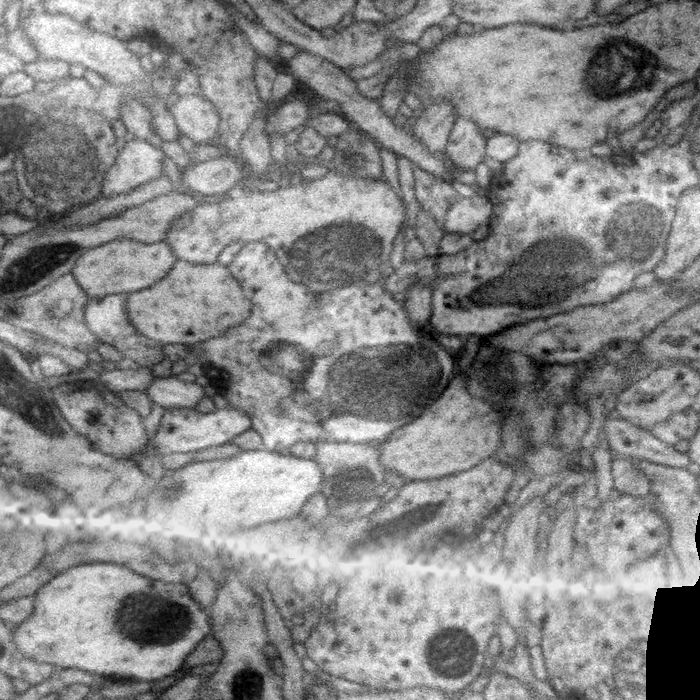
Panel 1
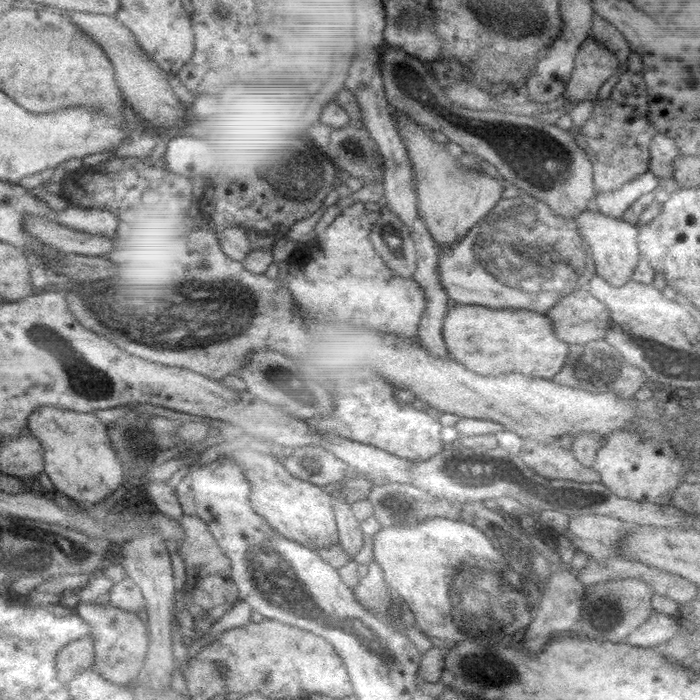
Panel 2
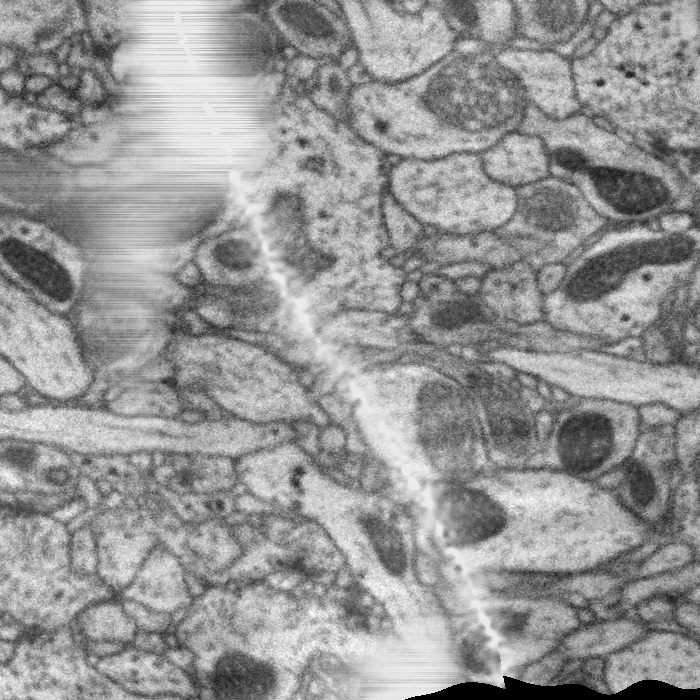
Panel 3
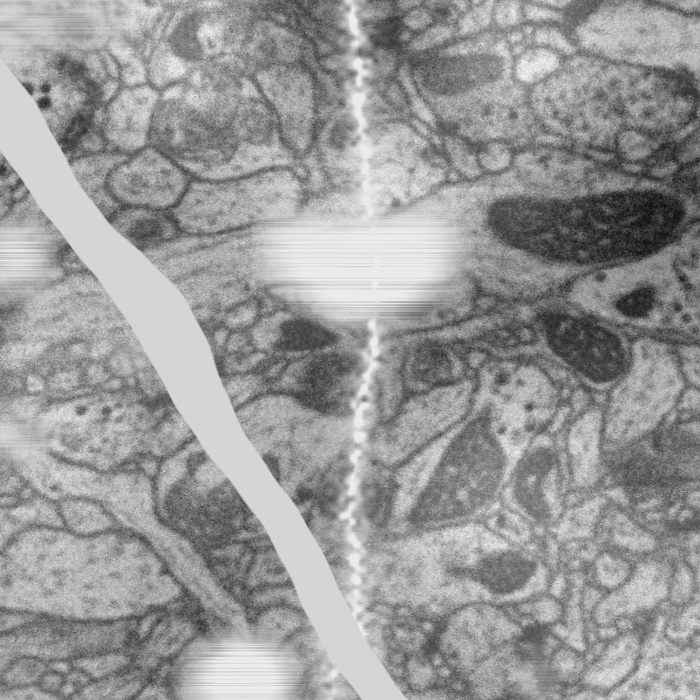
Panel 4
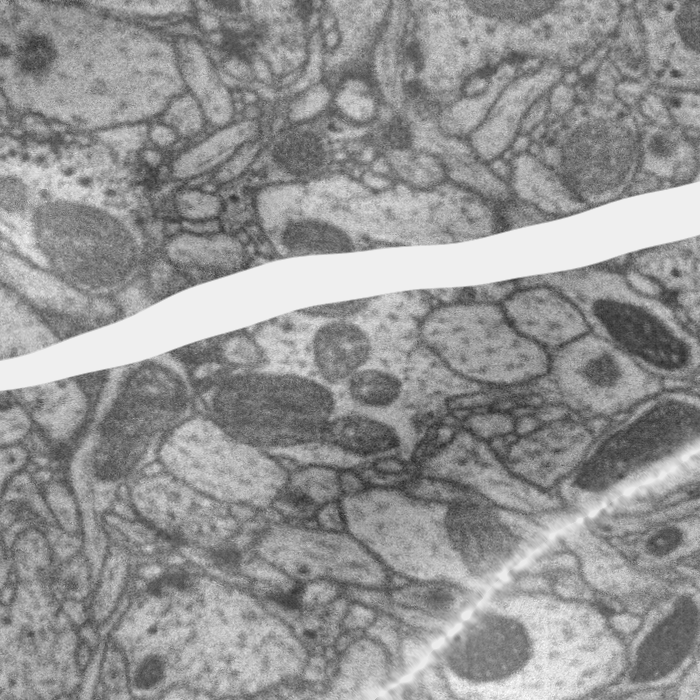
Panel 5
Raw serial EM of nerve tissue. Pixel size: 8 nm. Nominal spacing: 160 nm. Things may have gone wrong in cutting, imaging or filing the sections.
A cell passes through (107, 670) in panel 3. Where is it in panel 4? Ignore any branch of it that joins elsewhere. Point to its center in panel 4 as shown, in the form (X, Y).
(620, 658)

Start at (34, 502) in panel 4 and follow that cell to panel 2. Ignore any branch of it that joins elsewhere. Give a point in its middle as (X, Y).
(661, 628)

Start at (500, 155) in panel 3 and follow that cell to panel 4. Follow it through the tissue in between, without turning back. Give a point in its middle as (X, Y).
(150, 181)

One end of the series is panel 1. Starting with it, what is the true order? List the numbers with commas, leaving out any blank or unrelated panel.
1, 5, 3, 2, 4

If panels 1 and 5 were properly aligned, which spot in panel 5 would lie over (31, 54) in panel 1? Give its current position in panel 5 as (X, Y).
(630, 71)

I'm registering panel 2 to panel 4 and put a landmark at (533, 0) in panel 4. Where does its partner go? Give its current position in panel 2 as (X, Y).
(214, 90)

